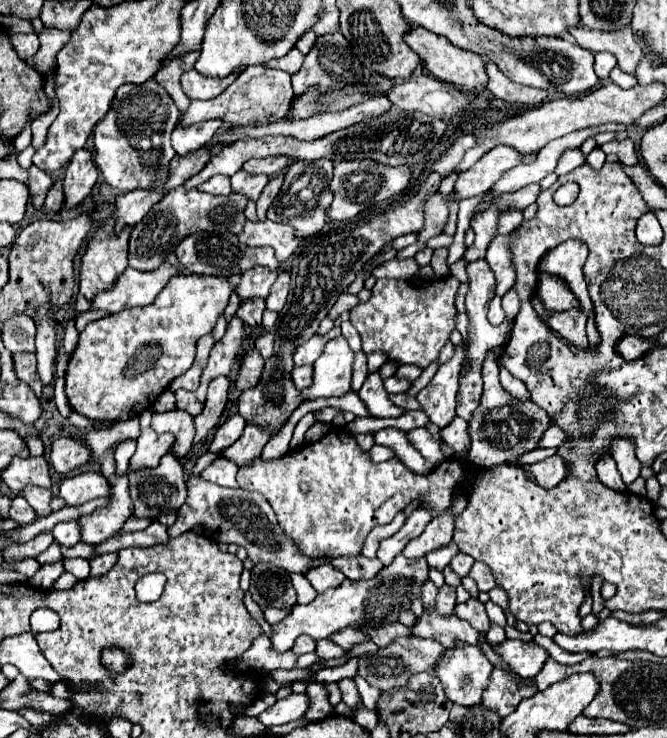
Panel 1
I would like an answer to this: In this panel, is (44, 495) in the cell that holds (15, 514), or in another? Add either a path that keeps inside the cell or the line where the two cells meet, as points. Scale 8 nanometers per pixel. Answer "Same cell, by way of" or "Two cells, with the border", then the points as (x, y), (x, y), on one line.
Two cells, with the border (19, 494), (20, 496), (23, 496), (26, 499), (26, 502), (28, 502), (28, 504), (36, 511), (37, 517)

